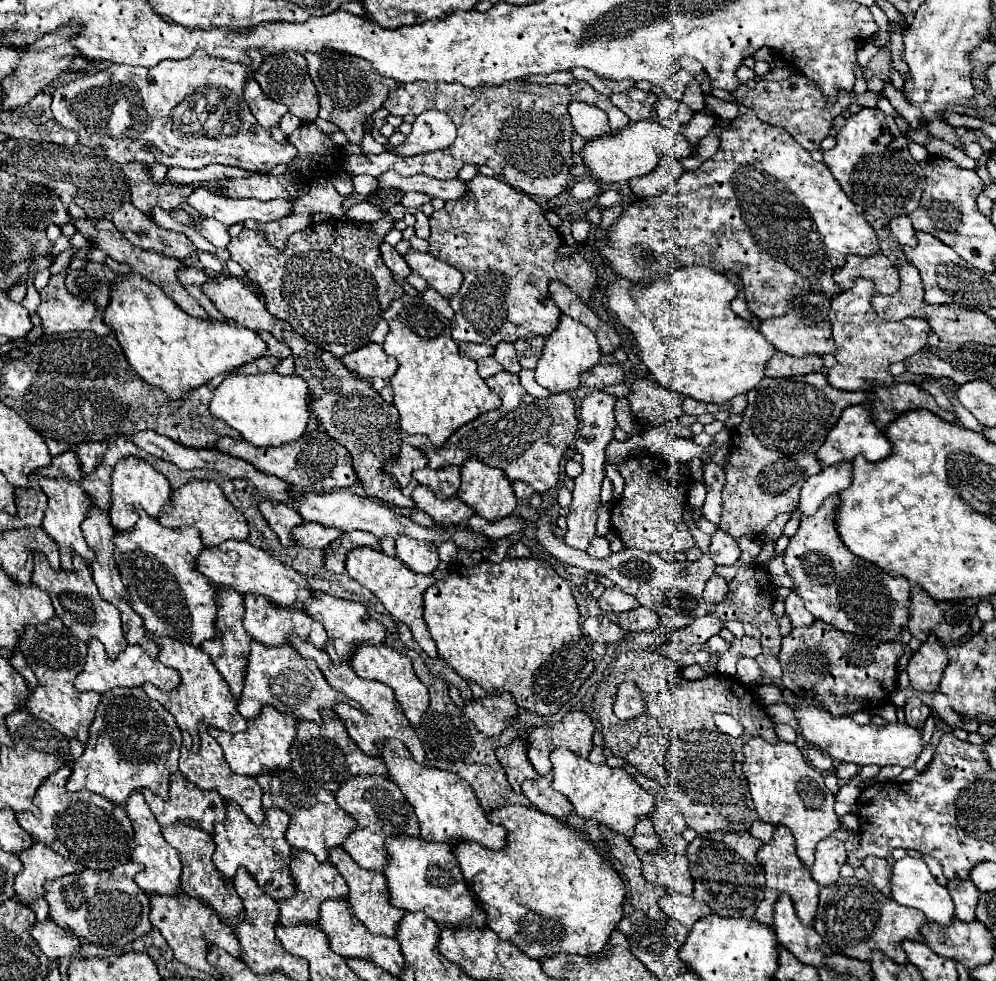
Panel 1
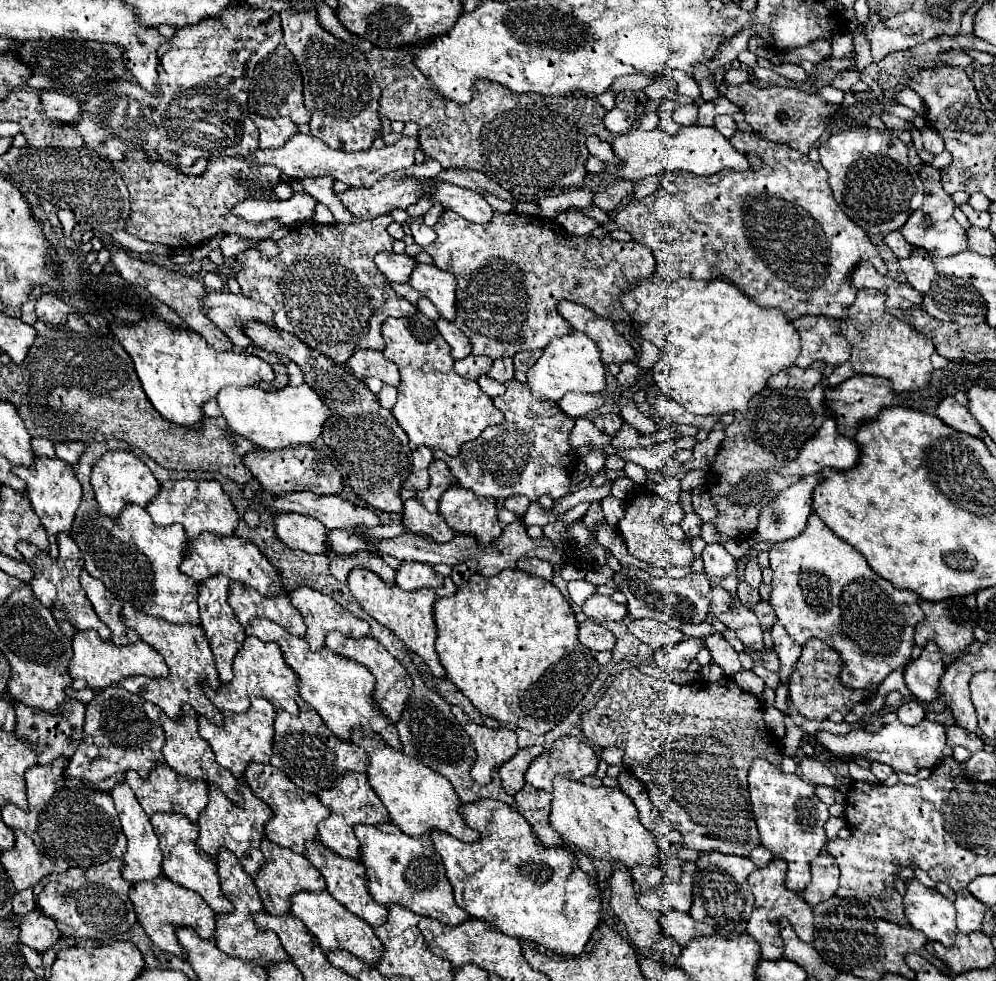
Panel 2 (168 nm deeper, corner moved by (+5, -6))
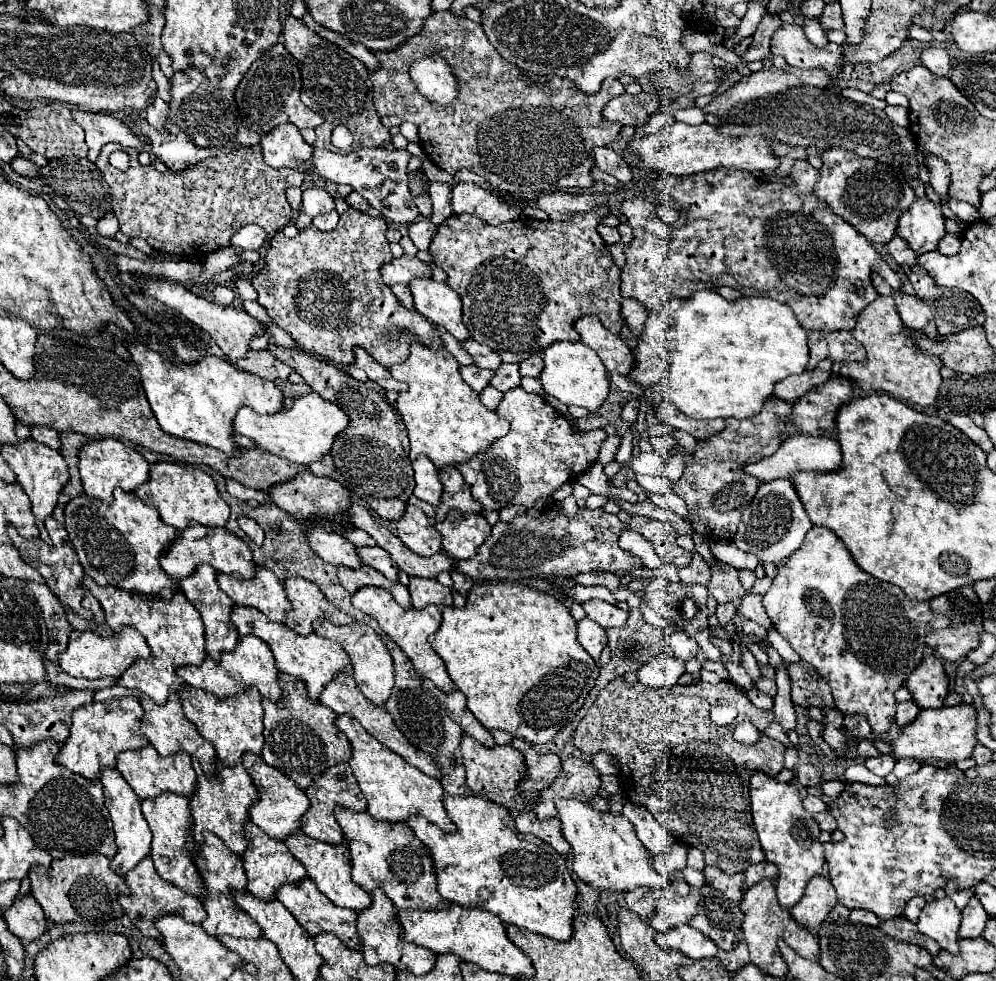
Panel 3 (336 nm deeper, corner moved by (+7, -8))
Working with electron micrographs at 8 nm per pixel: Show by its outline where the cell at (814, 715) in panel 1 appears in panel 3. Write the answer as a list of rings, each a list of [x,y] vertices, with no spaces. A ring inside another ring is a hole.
[[[957,704],[957,706],[943,706],[939,710],[921,710],[915,722],[901,728],[899,738],[893,742],[893,758],[913,758],[919,762],[927,760],[945,760],[945,762],[959,762],[971,756],[973,746],[977,742],[975,738],[975,726],[977,726],[977,714],[975,708],[969,704]]]

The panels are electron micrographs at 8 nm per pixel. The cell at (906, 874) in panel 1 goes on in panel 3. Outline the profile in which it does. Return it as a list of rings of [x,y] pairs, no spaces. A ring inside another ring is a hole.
[[[951,898],[927,902],[917,920],[919,932],[933,938],[943,950],[951,954],[959,952],[959,944],[957,944],[959,924],[961,924],[961,910],[955,906]]]

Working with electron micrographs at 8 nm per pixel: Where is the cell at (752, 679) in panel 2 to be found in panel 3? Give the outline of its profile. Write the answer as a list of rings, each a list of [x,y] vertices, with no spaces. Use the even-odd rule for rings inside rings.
[[[755,686],[747,692],[747,696],[749,696],[749,700],[751,700],[755,706],[759,706],[759,708],[765,708],[765,710],[771,710],[771,708],[773,708],[773,698],[771,698],[769,694],[761,692],[761,690],[755,688]]]

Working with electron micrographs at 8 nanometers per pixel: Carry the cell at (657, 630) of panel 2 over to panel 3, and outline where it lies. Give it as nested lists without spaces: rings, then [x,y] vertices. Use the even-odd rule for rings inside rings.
[[[675,632],[675,634],[671,634],[671,636],[667,638],[667,644],[673,648],[675,656],[681,658],[681,660],[693,658],[693,656],[697,654],[697,650],[699,650],[697,642],[691,640],[685,632]]]

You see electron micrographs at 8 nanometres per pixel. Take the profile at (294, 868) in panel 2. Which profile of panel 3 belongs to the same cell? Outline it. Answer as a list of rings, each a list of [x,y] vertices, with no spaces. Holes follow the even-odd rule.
[[[245,824],[245,836],[247,836],[247,850],[243,852],[243,864],[245,864],[245,874],[247,874],[247,890],[259,898],[259,900],[273,900],[275,898],[275,892],[279,886],[283,886],[285,882],[289,884],[295,884],[295,882],[301,882],[307,878],[307,872],[305,868],[301,866],[301,862],[297,858],[293,858],[293,854],[289,852],[289,848],[279,842],[279,840],[273,840],[269,838],[261,828],[257,828],[255,824]]]

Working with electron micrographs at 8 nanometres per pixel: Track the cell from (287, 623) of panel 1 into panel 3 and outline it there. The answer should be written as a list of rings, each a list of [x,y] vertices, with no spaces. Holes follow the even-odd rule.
[[[257,566],[253,580],[245,580],[235,574],[217,574],[217,584],[237,606],[253,606],[261,610],[269,620],[283,622],[289,612],[289,600],[283,584],[277,576]]]

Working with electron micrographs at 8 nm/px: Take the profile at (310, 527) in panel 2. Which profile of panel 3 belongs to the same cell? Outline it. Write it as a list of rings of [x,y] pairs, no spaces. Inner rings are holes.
[[[313,526],[307,530],[305,536],[309,548],[313,548],[313,552],[329,564],[349,566],[349,568],[359,568],[363,564],[355,552],[355,546],[339,534],[331,534],[323,528]]]

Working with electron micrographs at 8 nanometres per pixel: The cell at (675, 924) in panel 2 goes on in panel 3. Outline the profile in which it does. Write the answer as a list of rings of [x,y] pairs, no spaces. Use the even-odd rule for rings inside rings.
[[[681,924],[677,928],[671,928],[669,932],[659,932],[657,944],[661,944],[663,948],[669,948],[669,950],[679,950],[693,960],[711,958],[719,952],[719,948],[715,946],[713,940],[709,940],[705,934],[691,928],[689,924]]]

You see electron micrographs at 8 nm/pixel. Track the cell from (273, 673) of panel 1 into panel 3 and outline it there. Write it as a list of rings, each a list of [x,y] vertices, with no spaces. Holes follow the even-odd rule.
[[[245,636],[245,638],[239,638],[237,646],[233,652],[225,652],[221,654],[221,662],[215,664],[211,658],[207,658],[201,666],[185,666],[185,668],[179,668],[177,674],[193,688],[199,688],[199,690],[205,690],[205,692],[211,692],[215,694],[217,698],[229,698],[229,696],[237,696],[241,692],[245,692],[247,688],[255,686],[261,696],[273,700],[273,702],[279,702],[283,698],[283,690],[279,688],[279,670],[275,668],[275,660],[273,660],[273,654],[269,650],[269,646],[259,640],[257,636]]]

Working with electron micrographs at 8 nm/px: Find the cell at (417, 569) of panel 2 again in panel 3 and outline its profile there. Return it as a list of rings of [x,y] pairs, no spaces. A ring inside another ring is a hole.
[[[411,576],[409,578],[409,594],[411,594],[413,608],[425,608],[427,604],[437,604],[437,606],[453,604],[451,588],[439,584],[435,578]]]

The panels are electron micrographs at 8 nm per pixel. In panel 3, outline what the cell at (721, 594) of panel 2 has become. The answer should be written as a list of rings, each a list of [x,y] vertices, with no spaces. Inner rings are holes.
[[[729,602],[729,604],[717,604],[717,612],[715,612],[715,616],[717,616],[717,620],[719,620],[721,626],[725,626],[727,622],[731,622],[733,614],[735,614],[735,606],[733,606],[731,602]]]

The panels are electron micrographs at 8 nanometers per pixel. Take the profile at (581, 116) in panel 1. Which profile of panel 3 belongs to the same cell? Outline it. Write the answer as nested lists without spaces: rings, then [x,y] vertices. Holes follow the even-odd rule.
[[[595,146],[593,156],[595,156],[595,164],[597,164],[599,170],[615,176],[619,182],[629,182],[631,180],[631,168],[613,148]]]

